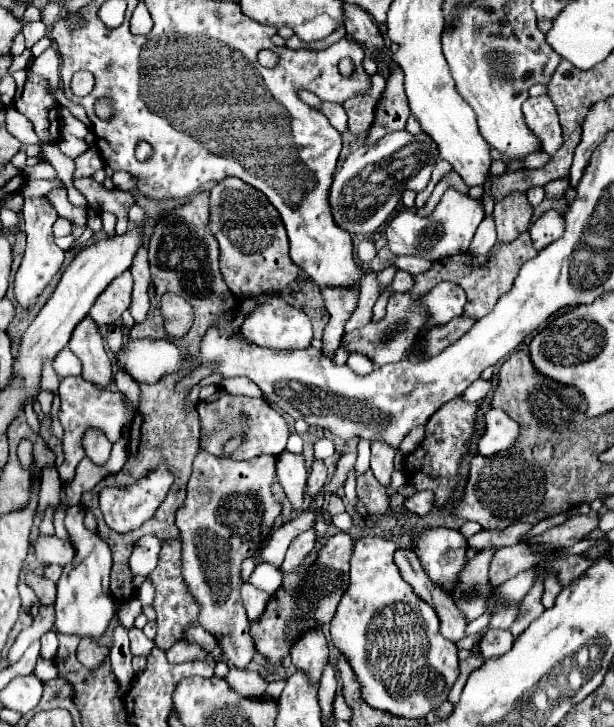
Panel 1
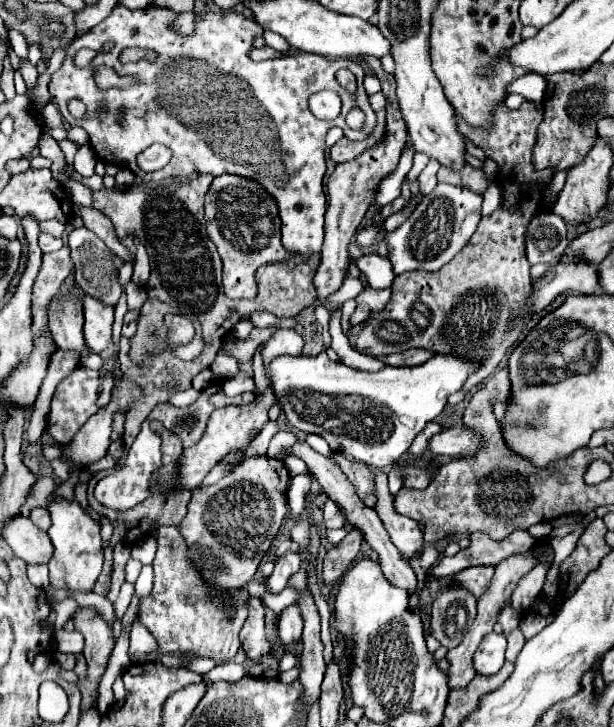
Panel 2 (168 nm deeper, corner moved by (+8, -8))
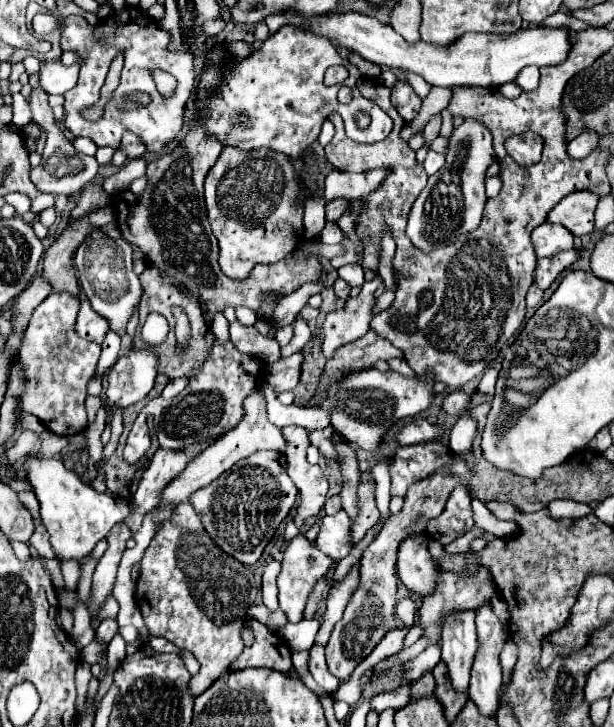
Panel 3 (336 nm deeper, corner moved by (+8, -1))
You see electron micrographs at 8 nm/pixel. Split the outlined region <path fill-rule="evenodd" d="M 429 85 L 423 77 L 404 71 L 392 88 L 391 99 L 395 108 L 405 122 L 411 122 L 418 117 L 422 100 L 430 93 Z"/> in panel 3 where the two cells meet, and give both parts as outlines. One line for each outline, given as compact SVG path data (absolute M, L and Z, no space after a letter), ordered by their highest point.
M404 71L401 73L401 76L409 83L409 85L411 85L411 87L413 87L413 91L417 93L420 99L425 99L430 93L432 85L429 85L420 75L411 73L411 71Z
M401 76L392 88L391 99L395 108L405 122L411 122L418 117L422 99L413 91L413 87Z

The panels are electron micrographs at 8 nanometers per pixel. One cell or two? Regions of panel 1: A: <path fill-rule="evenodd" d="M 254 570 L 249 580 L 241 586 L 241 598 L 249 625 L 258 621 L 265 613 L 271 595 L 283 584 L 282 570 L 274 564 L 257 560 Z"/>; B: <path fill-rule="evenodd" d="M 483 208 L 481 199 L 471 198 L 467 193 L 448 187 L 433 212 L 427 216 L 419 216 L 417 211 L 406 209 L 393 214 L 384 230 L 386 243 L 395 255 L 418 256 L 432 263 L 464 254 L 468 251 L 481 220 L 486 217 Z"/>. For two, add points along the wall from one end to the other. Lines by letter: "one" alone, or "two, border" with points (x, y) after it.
A: two, border (248, 581), (259, 588), (270, 595)
B: one

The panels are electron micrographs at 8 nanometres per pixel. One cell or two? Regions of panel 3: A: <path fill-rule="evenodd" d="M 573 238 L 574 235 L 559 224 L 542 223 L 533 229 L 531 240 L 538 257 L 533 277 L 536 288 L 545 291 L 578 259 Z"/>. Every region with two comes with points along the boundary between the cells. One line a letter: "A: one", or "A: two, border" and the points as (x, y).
A: two, border (573, 248), (555, 253), (538, 258)

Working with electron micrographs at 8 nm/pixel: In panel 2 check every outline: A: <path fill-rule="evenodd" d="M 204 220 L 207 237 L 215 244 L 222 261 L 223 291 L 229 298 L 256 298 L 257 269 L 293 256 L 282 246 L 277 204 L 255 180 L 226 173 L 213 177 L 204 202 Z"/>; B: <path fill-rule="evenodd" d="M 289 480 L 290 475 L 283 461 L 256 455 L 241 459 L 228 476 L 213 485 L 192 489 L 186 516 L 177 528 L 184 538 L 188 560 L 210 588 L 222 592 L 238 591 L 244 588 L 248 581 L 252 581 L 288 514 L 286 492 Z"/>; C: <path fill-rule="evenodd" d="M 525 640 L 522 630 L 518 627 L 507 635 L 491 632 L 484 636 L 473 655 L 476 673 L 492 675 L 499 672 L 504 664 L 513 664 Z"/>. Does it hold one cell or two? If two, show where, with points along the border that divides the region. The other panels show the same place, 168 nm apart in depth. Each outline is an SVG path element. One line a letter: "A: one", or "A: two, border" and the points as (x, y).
A: one
B: one
C: two, border (506, 635), (505, 660), (507, 663)

